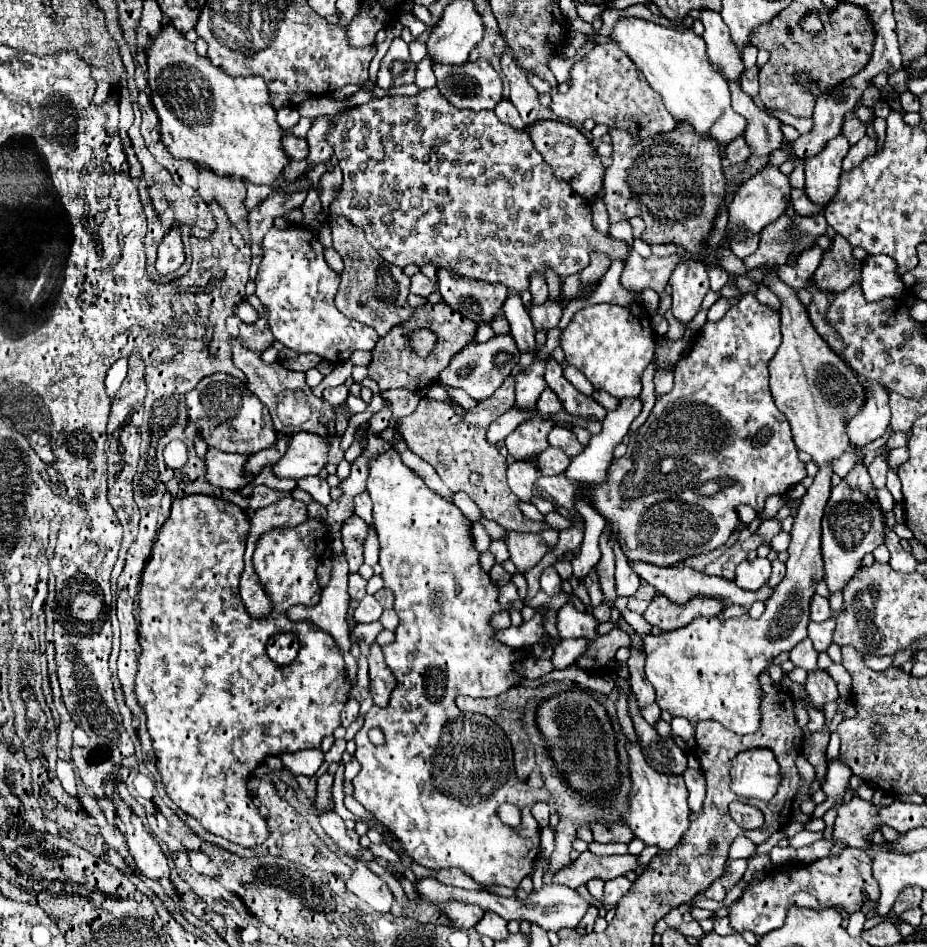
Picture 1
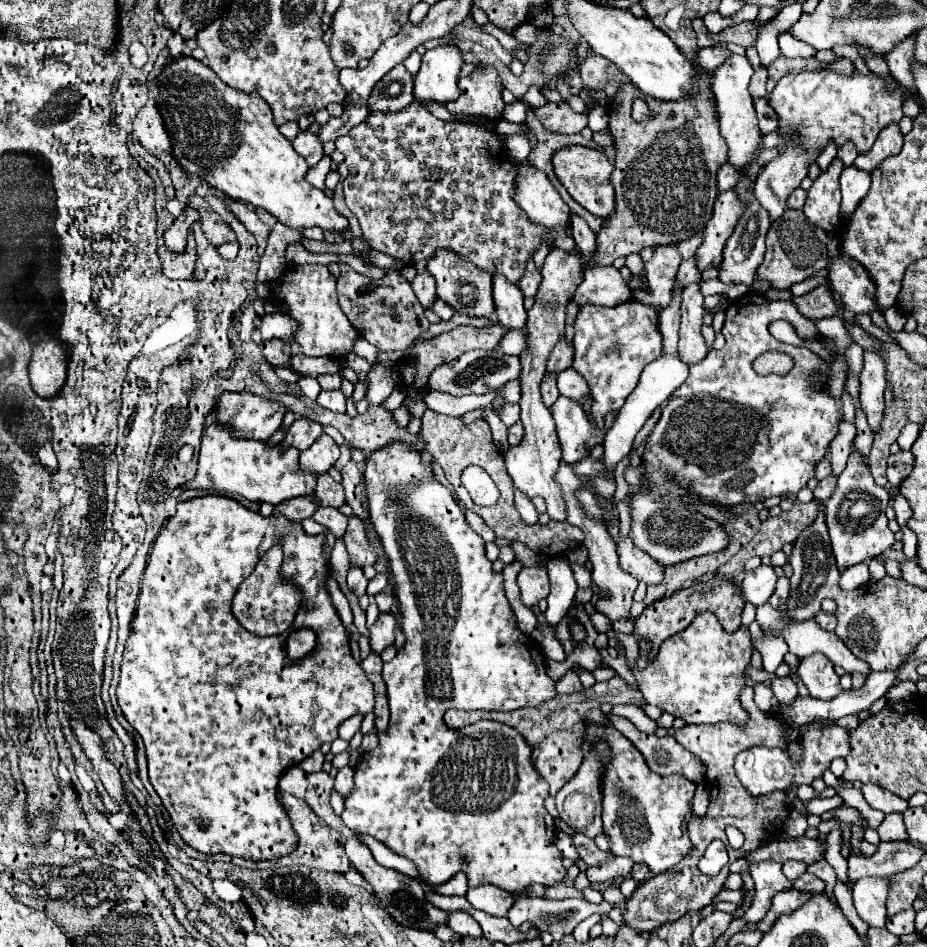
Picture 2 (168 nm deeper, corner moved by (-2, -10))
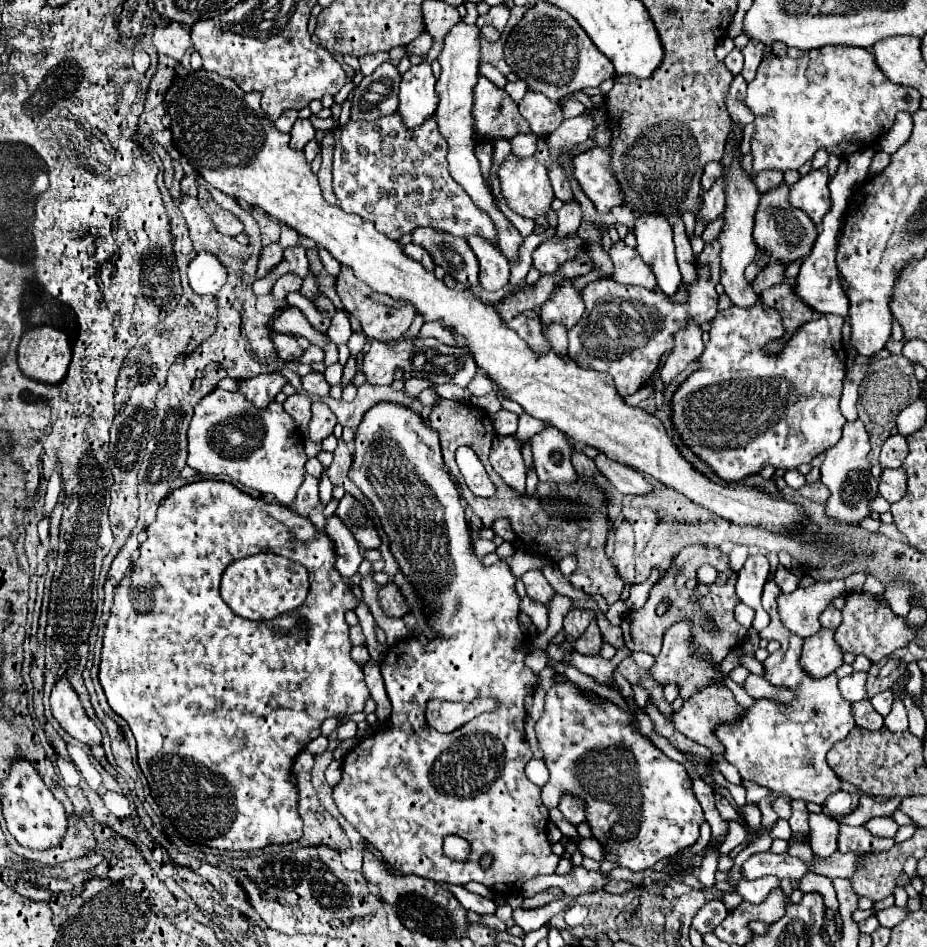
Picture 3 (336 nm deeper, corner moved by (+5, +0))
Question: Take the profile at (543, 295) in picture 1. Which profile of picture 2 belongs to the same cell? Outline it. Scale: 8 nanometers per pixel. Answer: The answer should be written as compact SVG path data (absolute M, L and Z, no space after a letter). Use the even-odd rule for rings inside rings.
M532 258L526 262L526 270L524 270L524 276L520 278L518 286L524 292L524 296L536 296L536 290L540 286L540 270L536 268Z

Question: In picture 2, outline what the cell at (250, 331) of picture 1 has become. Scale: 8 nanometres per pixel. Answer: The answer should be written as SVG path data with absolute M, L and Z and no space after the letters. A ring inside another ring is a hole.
M272 338L272 340L264 340L260 342L260 348L266 356L266 360L272 366L290 366L290 358L292 358L292 348L288 340L280 340L280 338Z

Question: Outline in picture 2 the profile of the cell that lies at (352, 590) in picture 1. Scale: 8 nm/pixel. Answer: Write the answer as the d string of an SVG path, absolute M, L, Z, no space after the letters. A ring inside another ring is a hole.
M350 564L350 568L348 568L348 588L356 596L362 596L362 594L366 594L366 584L368 584L368 578L364 576L362 568Z

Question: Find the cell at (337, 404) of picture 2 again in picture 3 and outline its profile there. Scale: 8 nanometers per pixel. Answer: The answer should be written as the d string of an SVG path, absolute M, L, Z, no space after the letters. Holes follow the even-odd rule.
M309 372L307 376L301 378L303 382L303 390L309 392L309 394L317 394L317 396L329 396L329 390L331 390L331 384L327 384L325 376L319 374L319 372Z

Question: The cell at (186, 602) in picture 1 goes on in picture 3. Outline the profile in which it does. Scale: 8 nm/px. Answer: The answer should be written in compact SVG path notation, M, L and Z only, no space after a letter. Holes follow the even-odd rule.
M199 480L199 482L193 482L193 484L187 484L187 486L181 486L181 488L173 490L173 492L161 502L159 510L157 510L157 518L155 518L155 522L147 528L147 540L139 546L139 552L141 552L141 554L139 554L139 560L141 560L141 562L135 564L133 572L137 570L137 566L145 566L145 572L141 572L141 576L145 576L145 578L141 578L141 576L137 574L139 580L135 582L133 576L131 576L131 584L129 584L129 586L119 584L117 590L115 590L115 604L113 604L113 608L111 608L111 618L109 618L109 622L107 622L105 638L103 638L99 682L101 682L103 690L105 690L105 696L107 696L109 706L129 724L129 728L131 728L131 732L133 732L133 736L135 736L135 740L137 740L139 768L143 770L143 774L145 774L145 778L147 778L147 782L149 782L151 796L153 796L155 802L159 804L161 812L163 812L163 814L173 822L173 826L179 830L179 834L183 834L185 838L189 838L189 840L195 842L195 844L203 844L203 846L219 848L219 850L243 850L243 852L249 852L249 850L265 848L265 846L269 846L269 844L289 844L289 842L299 840L299 838L303 836L303 834L301 834L301 832L303 832L303 830L301 830L303 822L301 822L301 818L299 818L299 814L297 814L297 790L295 790L295 786L293 786L293 782L291 782L291 766L293 766L293 760L295 760L295 756L297 756L313 738L317 738L317 736L321 734L319 728L321 728L323 720L327 720L327 718L331 718L331 716L337 716L337 714L363 712L365 700L369 698L369 690L367 690L365 680L363 680L363 670L361 670L361 666L355 664L355 662L351 660L351 656L349 656L349 650L351 650L349 626L347 626L347 622L345 622L345 618L343 618L343 614L345 614L347 610L353 610L353 608L357 606L357 598L355 598L355 594L351 592L351 588L341 580L341 574L333 568L333 564L335 564L335 550L333 550L333 544L331 544L329 536L325 536L323 532L317 532L317 528L311 524L309 518L299 516L297 512L293 512L293 510L289 510L289 508L285 508L285 506L277 502L267 503L265 500L261 500L261 498L253 498L253 496L249 496L249 494L245 494L245 492L241 492L241 490L237 490L237 488L235 488L233 484L229 484L229 482ZM259 552L277 552L277 554L281 554L281 556L285 556L285 558L289 558L289 560L293 560L293 562L299 562L299 564L303 564L303 566L309 570L309 578L311 578L311 596L307 596L305 604L301 604L301 608L297 608L295 614L283 614L283 616L279 616L277 620L269 620L269 624L267 624L267 622L251 622L251 620L245 620L245 618L233 614L231 608L229 608L229 606L221 600L221 596L219 596L219 580L221 580L223 570L225 570L229 564L233 564L233 560L239 560L239 558L245 558L245 556L253 556L253 554L259 554Z

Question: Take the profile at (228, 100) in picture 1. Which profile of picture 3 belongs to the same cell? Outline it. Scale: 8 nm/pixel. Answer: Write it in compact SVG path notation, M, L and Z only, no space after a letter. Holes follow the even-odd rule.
M203 68L189 70L185 78L173 78L165 92L165 108L171 118L169 130L175 148L207 184L245 200L249 206L263 208L301 236L311 238L319 248L329 250L339 264L351 266L355 276L375 292L411 302L425 322L443 320L445 326L467 340L465 346L475 356L477 366L497 384L499 394L521 404L527 414L555 426L579 446L595 446L609 458L625 466L635 466L645 476L679 490L689 500L735 524L763 524L771 532L787 532L803 524L803 510L781 498L767 496L759 488L747 488L743 484L713 484L695 472L681 458L677 446L655 416L623 402L609 374L585 370L569 356L559 358L555 352L533 356L533 350L507 328L491 304L483 304L469 290L447 288L433 272L407 258L397 242L377 232L371 222L325 202L305 154L293 150L289 146L289 134L281 134L261 110L259 92L243 92L233 80L217 72Z

